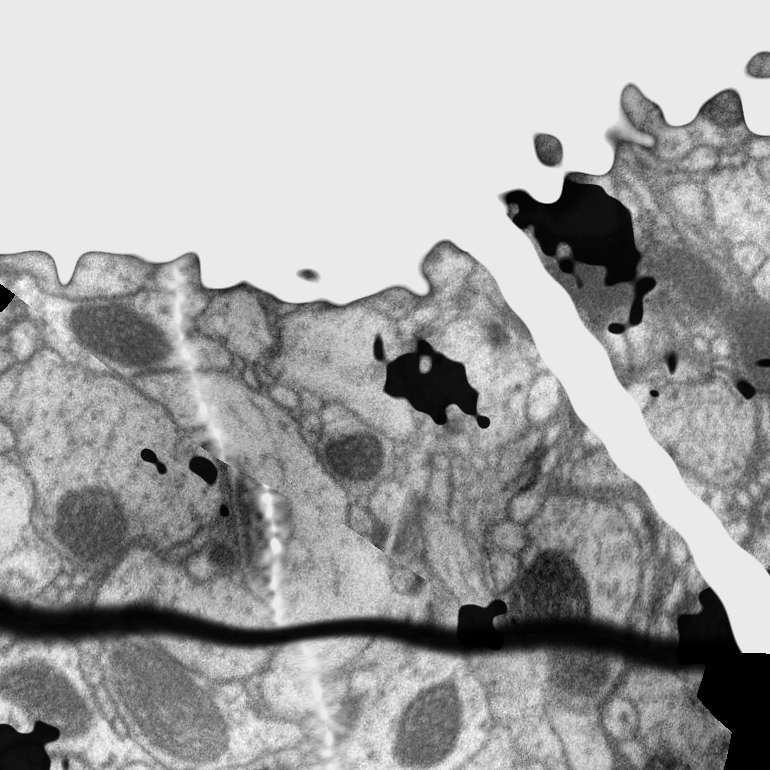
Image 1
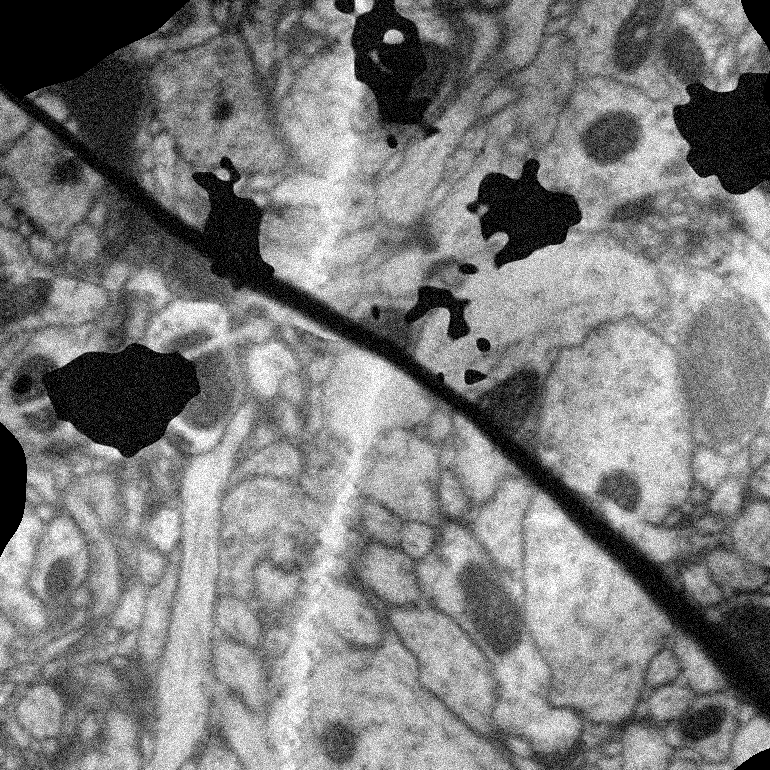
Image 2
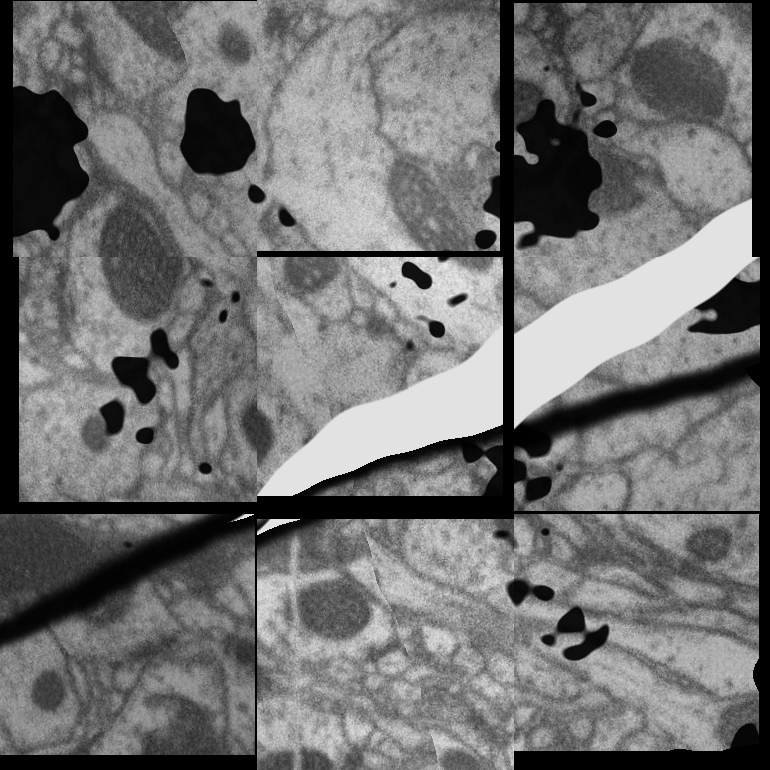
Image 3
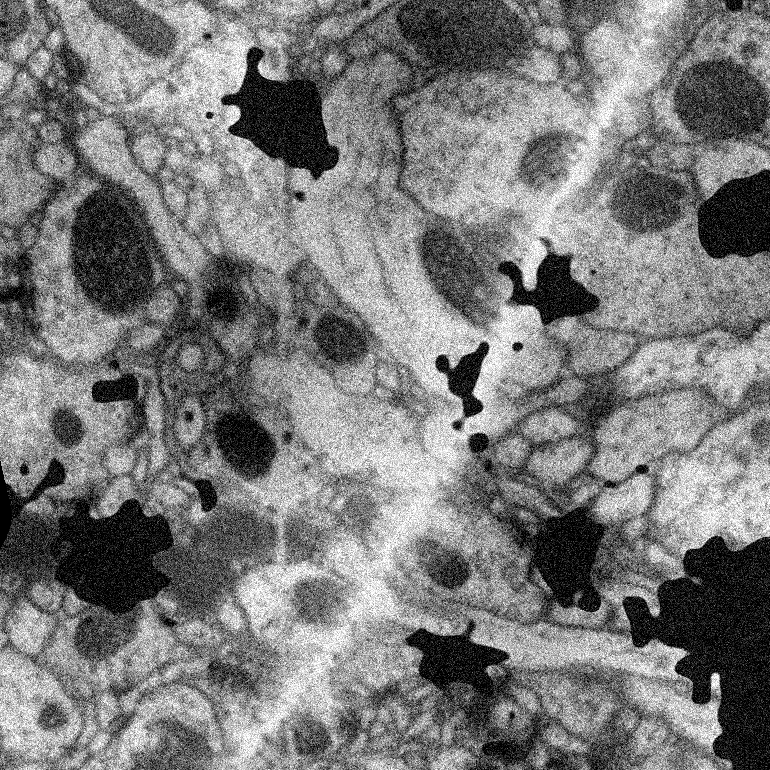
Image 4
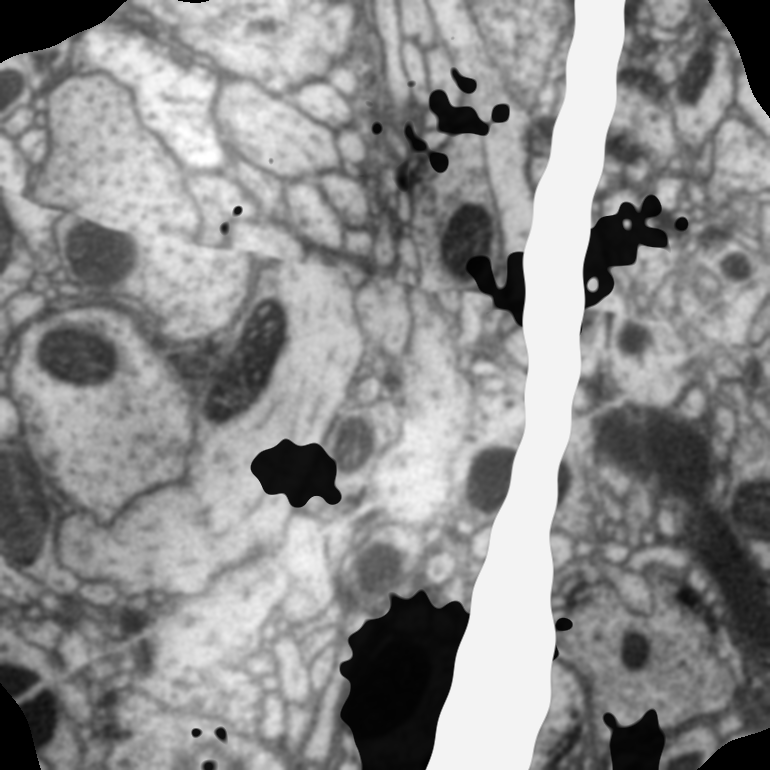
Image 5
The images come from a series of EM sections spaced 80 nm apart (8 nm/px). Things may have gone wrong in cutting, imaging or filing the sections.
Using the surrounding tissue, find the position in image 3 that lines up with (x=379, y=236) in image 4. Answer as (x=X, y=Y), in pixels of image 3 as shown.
(x=352, y=180)

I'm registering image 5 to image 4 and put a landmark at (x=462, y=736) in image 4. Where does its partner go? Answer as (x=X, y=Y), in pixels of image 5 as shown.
(x=660, y=139)

